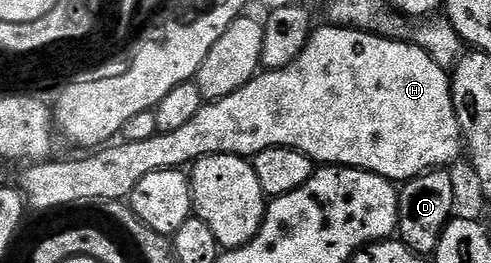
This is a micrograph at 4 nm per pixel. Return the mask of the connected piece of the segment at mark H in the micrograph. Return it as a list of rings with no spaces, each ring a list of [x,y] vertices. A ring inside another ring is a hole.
[[[329,24],[322,26],[311,33],[306,41],[306,46],[288,64],[283,70],[266,70],[255,74],[254,79],[244,88],[236,88],[232,96],[224,96],[218,102],[206,102],[200,112],[196,112],[195,118],[188,124],[182,125],[176,132],[164,132],[152,136],[149,140],[132,140],[131,142],[119,141],[117,144],[107,145],[97,152],[90,152],[87,158],[70,158],[67,162],[58,162],[59,160],[47,160],[45,162],[35,162],[27,165],[22,174],[22,186],[20,193],[24,199],[25,205],[34,210],[58,210],[61,206],[74,206],[77,202],[95,202],[101,204],[104,202],[117,202],[119,200],[129,199],[132,188],[148,176],[148,172],[160,172],[161,170],[177,170],[179,168],[189,167],[198,161],[204,154],[235,154],[241,158],[249,159],[251,156],[264,152],[268,148],[283,146],[304,152],[316,164],[325,164],[327,166],[355,166],[357,170],[371,170],[373,174],[379,174],[388,179],[388,181],[401,184],[408,181],[409,178],[415,178],[421,174],[426,174],[430,170],[439,168],[453,167],[453,162],[458,157],[463,157],[464,143],[462,140],[462,129],[456,120],[456,112],[452,104],[450,95],[450,74],[445,70],[439,70],[436,60],[428,56],[419,46],[414,46],[410,42],[403,42],[396,38],[384,38],[381,34],[367,32],[361,28],[347,28],[342,24]]]

